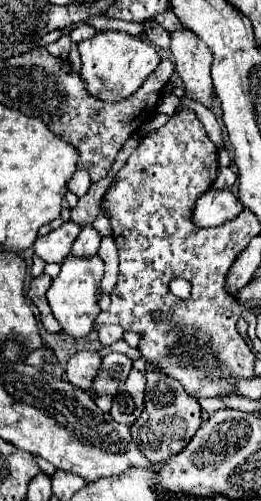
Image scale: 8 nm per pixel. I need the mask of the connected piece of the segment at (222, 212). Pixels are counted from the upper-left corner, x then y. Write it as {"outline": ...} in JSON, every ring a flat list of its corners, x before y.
{"outline":[[210,187,198,201,194,209,194,221,202,227,216,227,226,221,236,219,242,213,242,203,228,189]]}

